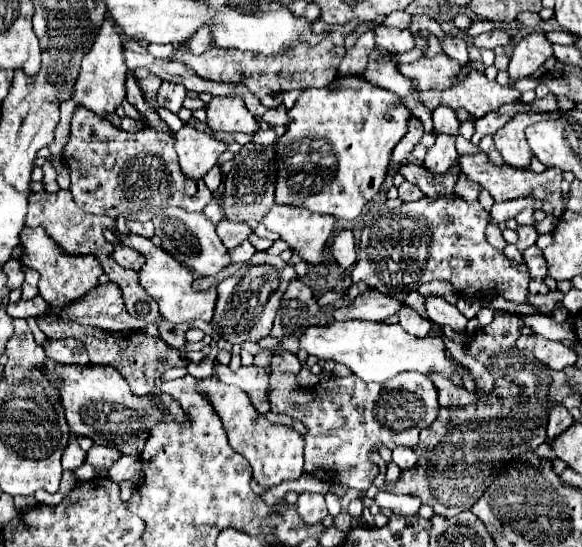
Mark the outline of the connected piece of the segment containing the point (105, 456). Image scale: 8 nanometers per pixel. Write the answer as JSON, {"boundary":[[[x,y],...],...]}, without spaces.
{"boundary":[[[94,444],[88,452],[86,452],[86,462],[90,462],[94,468],[104,468],[110,470],[112,464],[120,458],[122,454],[116,448],[108,448],[108,446],[98,446]]]}

